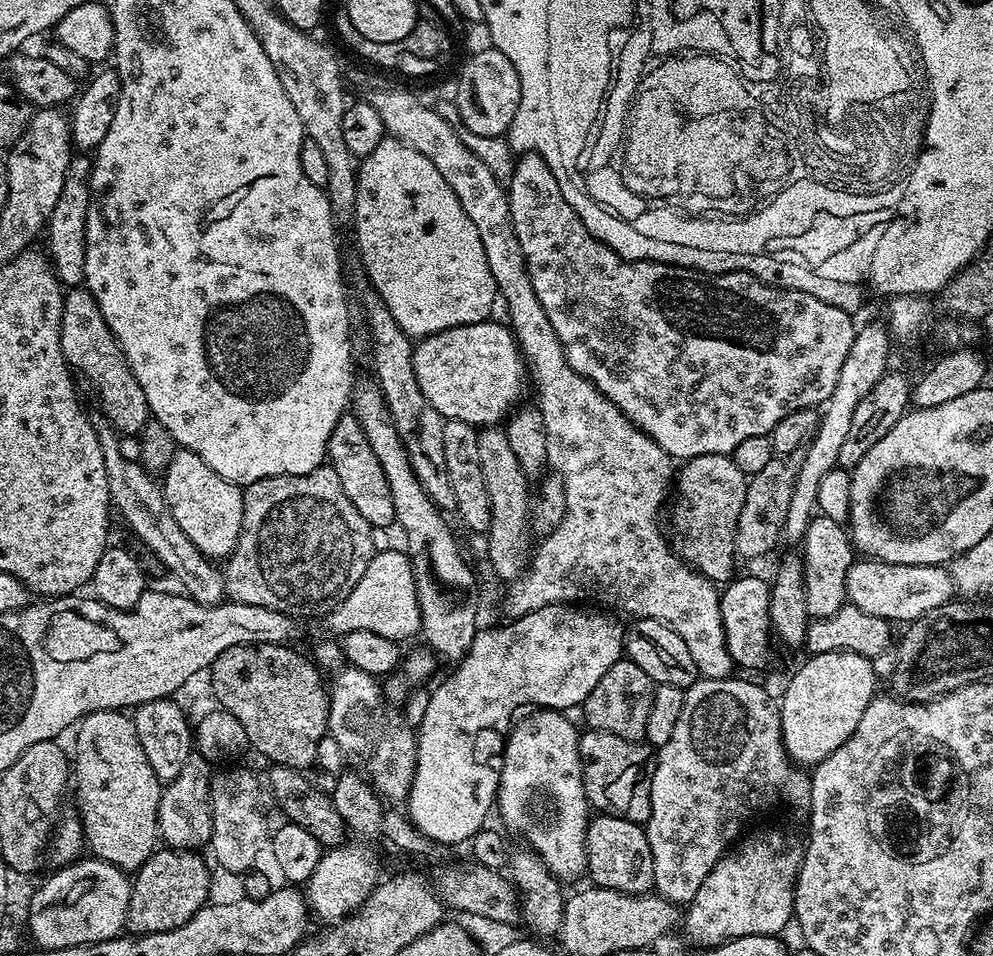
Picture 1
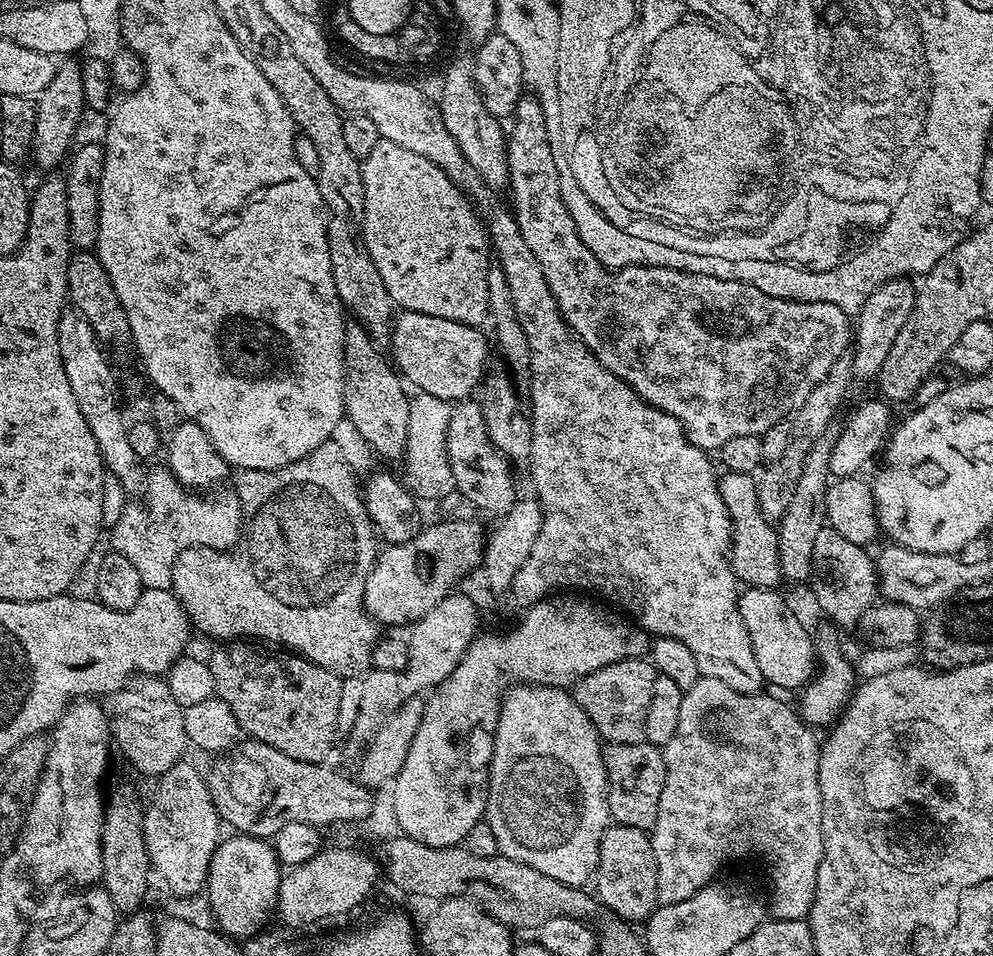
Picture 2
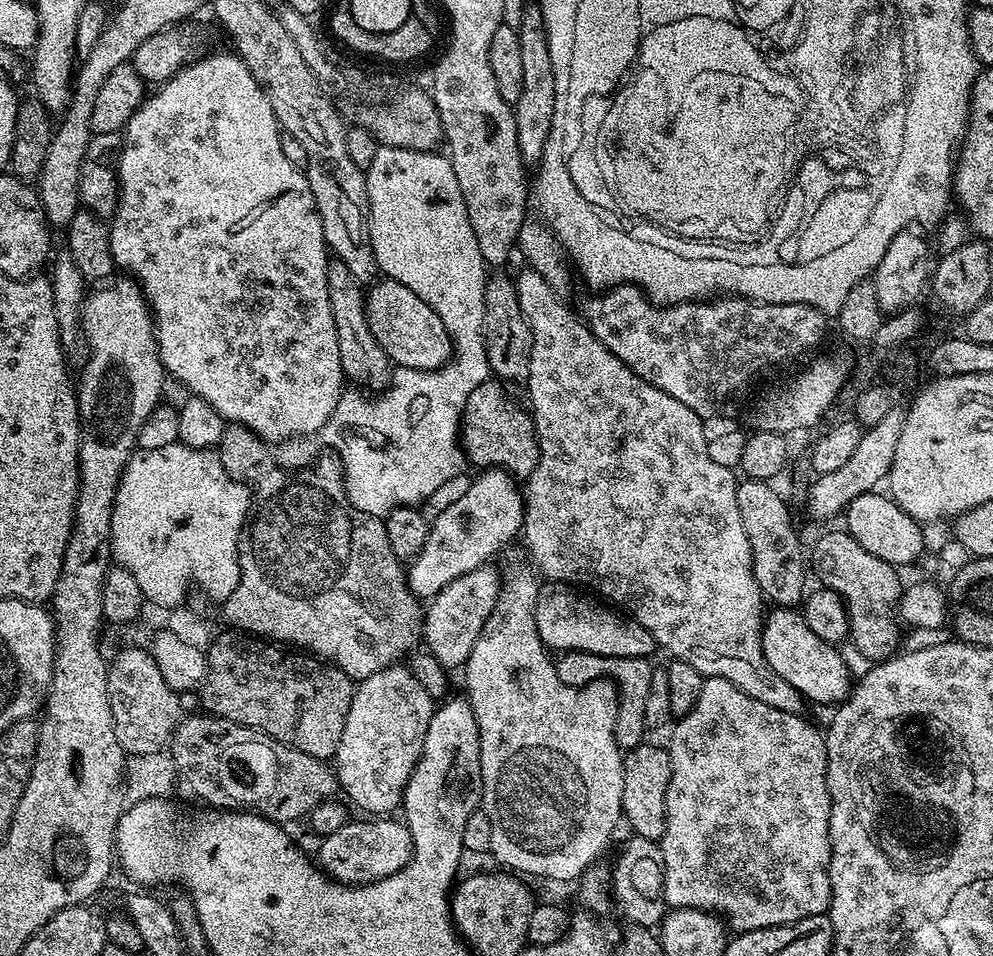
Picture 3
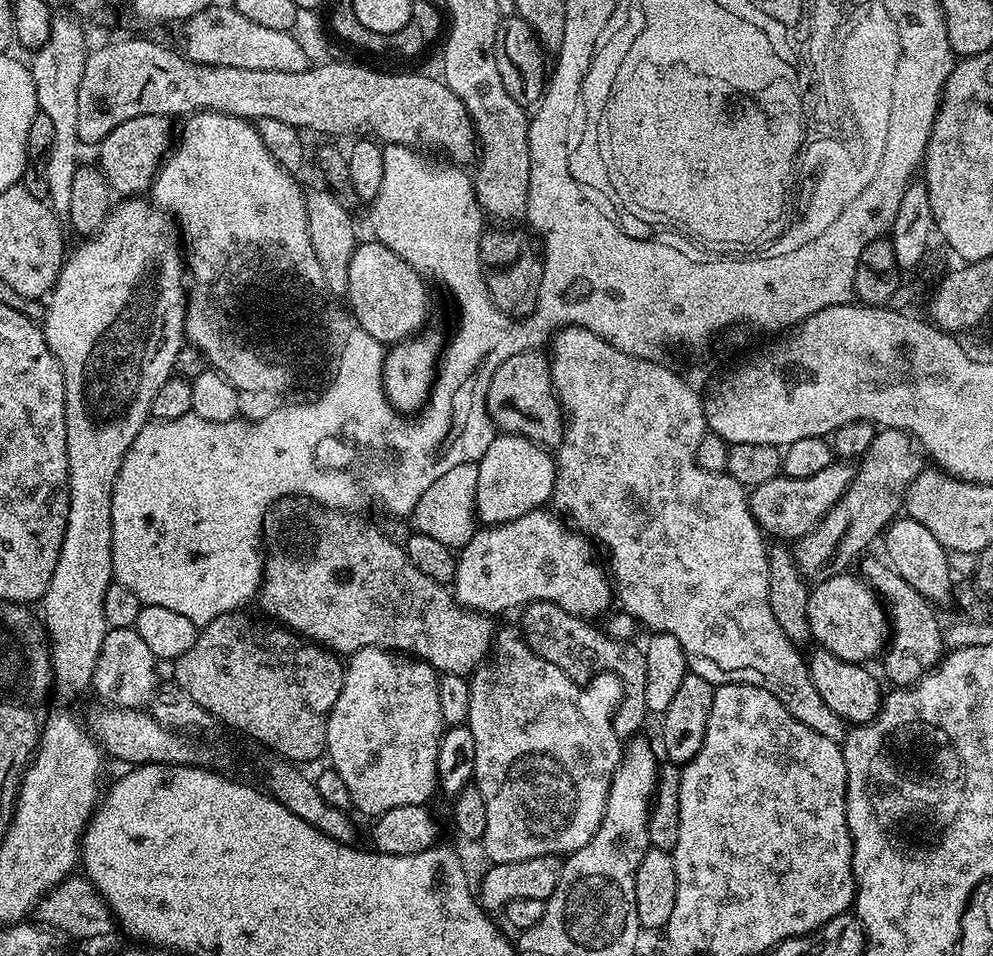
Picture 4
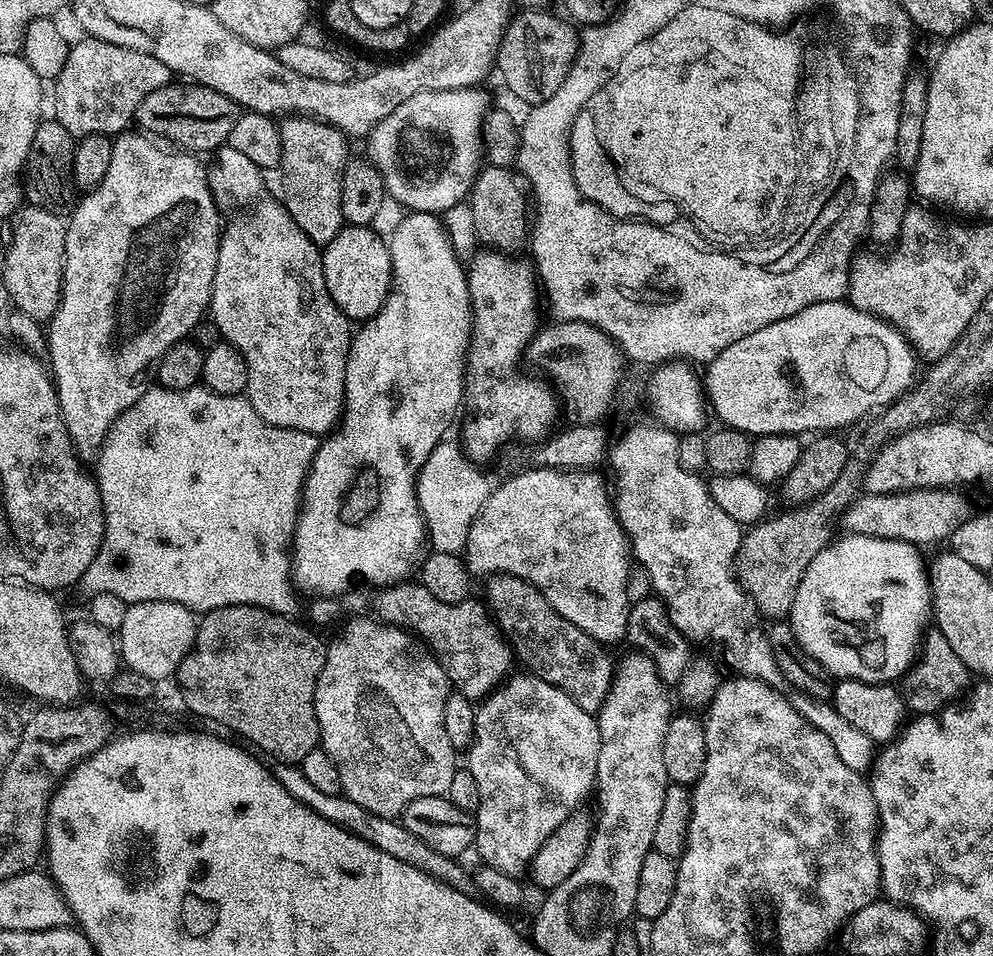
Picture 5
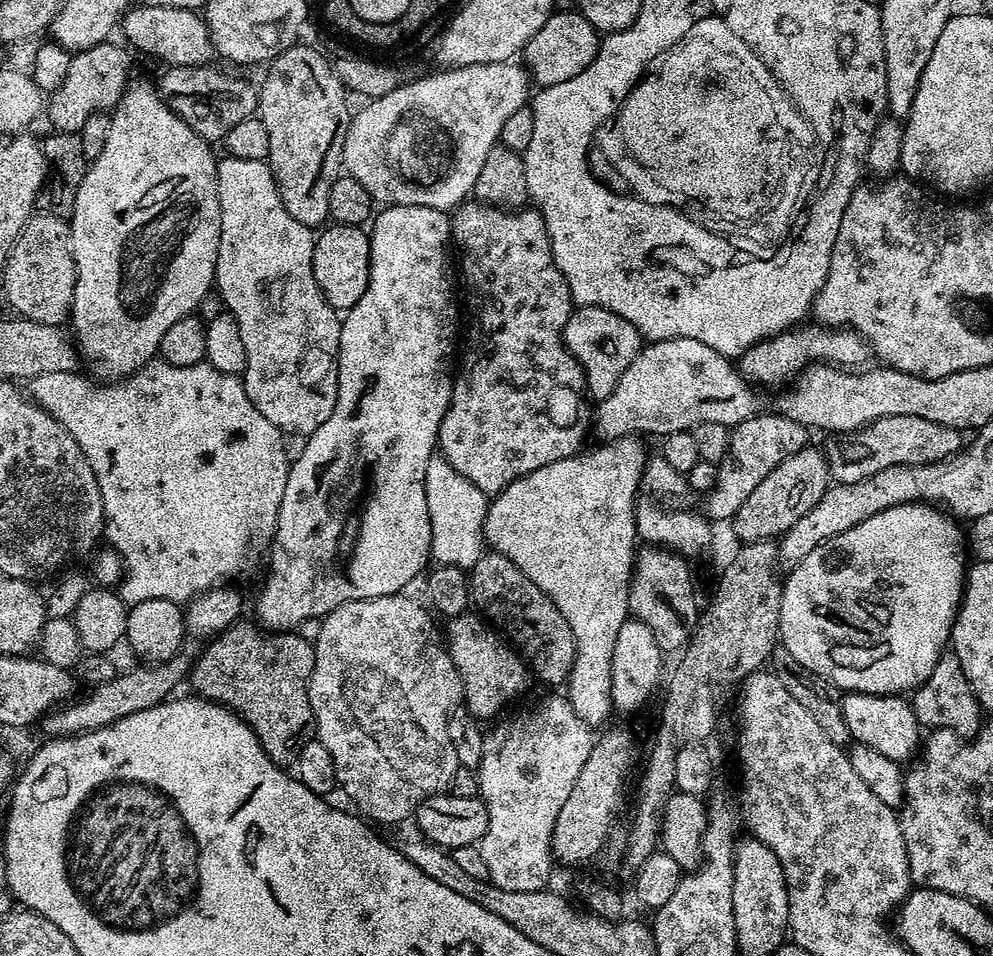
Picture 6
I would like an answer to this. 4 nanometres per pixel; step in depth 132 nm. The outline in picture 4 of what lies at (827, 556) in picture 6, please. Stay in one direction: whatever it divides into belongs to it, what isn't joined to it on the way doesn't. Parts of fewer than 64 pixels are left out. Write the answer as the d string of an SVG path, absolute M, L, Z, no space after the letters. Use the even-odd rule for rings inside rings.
M837 574L819 581L808 594L808 621L812 640L830 654L851 664L864 664L871 656L879 657L885 651L890 636L890 616L879 596L868 587L859 575Z

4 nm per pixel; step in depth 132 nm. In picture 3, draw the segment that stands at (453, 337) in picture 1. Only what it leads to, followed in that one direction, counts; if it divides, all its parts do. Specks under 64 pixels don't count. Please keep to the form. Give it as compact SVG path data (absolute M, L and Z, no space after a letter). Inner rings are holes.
M387 278L381 281L381 284L373 283L366 292L366 314L370 330L374 338L378 338L378 346L382 346L393 365L401 368L435 372L444 367L452 359L453 350L452 339L446 326L442 326L442 318L438 318L438 314L430 310L430 306L426 306L408 285Z

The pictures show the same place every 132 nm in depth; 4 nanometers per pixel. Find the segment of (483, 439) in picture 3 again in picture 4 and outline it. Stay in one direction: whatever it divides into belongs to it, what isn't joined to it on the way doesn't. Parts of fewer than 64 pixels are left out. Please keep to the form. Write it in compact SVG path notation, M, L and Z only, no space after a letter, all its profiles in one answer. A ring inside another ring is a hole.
M533 350L514 354L514 358L506 358L506 362L502 362L498 370L494 370L494 378L490 378L484 405L488 408L488 416L493 425L501 433L524 436L527 440L552 450L564 436L566 417L560 411L556 393L552 391L552 366L549 357L542 353L543 351Z

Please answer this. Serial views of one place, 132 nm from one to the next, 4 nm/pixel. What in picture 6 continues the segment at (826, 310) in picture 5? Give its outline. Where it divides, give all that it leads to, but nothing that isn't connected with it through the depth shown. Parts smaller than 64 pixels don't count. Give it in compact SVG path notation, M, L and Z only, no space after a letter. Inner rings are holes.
M796 326L787 332L780 332L771 340L758 342L739 357L738 367L740 371L748 377L749 381L755 382L757 385L780 383L783 385L803 372L809 362L827 362L837 366L860 366L863 365L860 363L867 356L870 356L867 343L856 332L837 330L827 326L811 327ZM783 380L788 381L783 382Z

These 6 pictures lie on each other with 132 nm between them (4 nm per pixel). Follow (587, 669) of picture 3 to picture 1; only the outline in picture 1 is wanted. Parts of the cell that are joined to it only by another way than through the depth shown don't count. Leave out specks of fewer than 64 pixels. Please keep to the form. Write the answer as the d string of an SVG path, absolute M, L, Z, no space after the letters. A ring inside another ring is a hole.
M621 658L598 678L598 686L590 690L584 699L585 725L588 728L606 730L606 734L618 734L618 738L643 741L646 734L646 722L650 715L650 702L654 702L654 685L652 679L642 671L634 662Z

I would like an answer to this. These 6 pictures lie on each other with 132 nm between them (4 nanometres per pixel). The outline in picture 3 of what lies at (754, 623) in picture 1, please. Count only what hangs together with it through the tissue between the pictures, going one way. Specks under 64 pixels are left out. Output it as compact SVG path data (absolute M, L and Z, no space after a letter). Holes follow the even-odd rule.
M776 606L767 613L762 650L770 670L774 670L778 678L786 678L786 682L801 692L809 705L839 706L848 699L854 687L854 677L848 672L839 647L818 638L818 634L806 626L803 615L795 607Z

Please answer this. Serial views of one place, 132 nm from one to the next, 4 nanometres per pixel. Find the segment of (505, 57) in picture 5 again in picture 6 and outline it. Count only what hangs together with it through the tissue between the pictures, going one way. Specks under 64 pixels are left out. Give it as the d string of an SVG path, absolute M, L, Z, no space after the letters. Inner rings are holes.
M578 10L553 12L549 20L544 23L542 30L530 38L522 53L522 64L530 73L533 81L537 80L540 88L549 88L558 82L566 82L566 78L574 78L574 74L582 74L600 49L601 33Z

